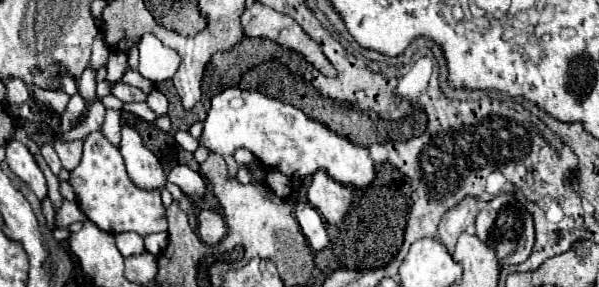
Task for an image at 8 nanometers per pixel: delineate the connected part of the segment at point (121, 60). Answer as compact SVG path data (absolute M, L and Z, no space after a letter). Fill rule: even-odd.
M111 51L109 61L107 61L107 77L105 77L105 79L107 79L111 85L115 85L117 81L123 79L127 67L129 67L129 65L127 65L127 55L125 55L125 53L115 53L115 51Z

